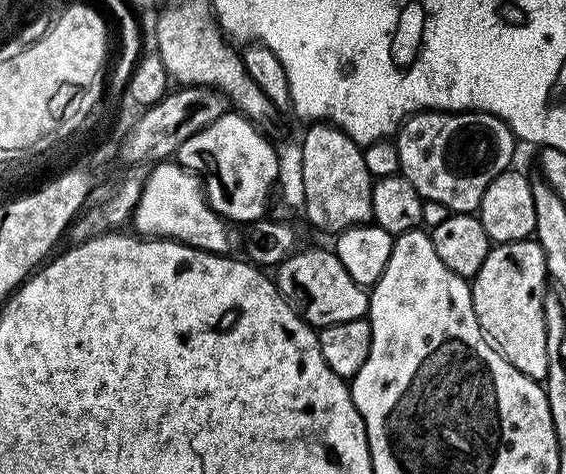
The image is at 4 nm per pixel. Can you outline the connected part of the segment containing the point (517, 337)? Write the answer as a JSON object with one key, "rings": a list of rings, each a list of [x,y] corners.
{"rings":[[[536,238],[520,239],[510,243],[498,243],[490,246],[487,257],[479,269],[479,273],[471,280],[473,292],[473,308],[485,338],[497,348],[497,351],[519,373],[538,381],[547,377],[547,325],[545,324],[545,283],[547,287],[547,272],[545,270],[545,254]]]}

